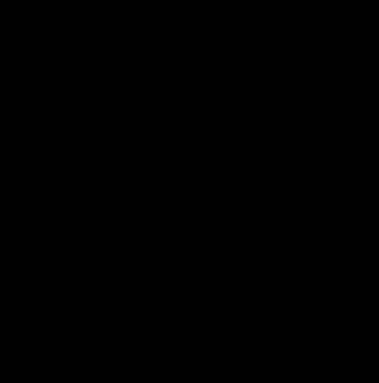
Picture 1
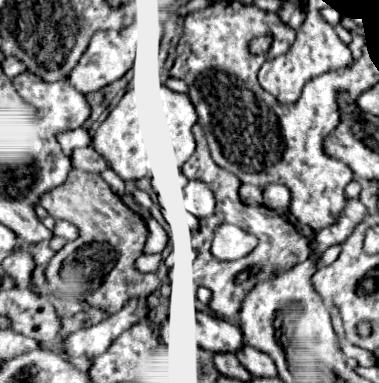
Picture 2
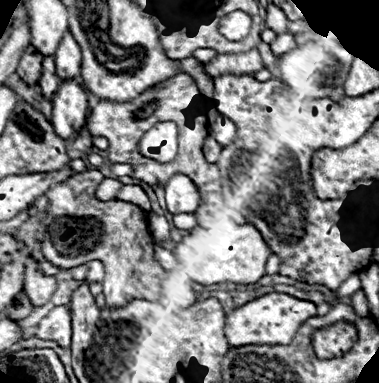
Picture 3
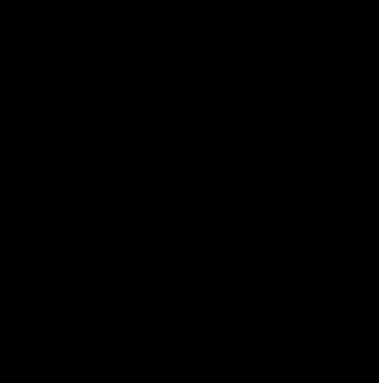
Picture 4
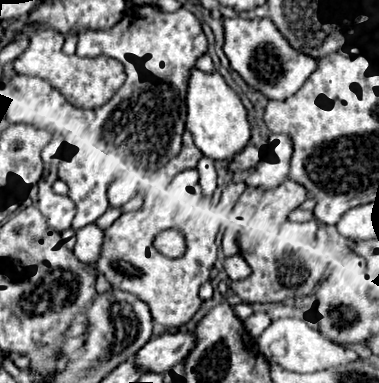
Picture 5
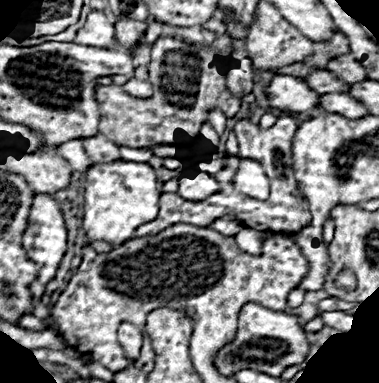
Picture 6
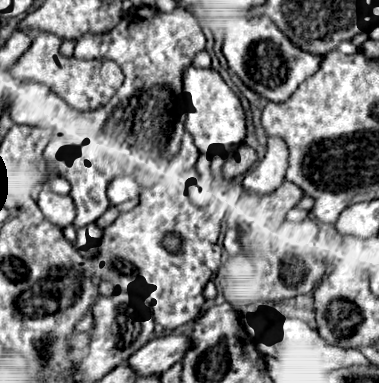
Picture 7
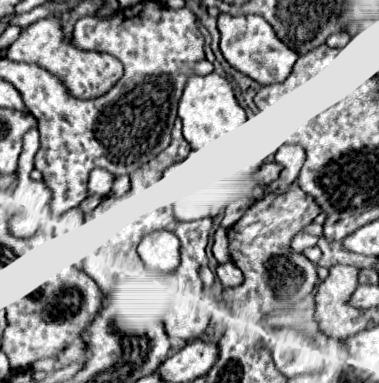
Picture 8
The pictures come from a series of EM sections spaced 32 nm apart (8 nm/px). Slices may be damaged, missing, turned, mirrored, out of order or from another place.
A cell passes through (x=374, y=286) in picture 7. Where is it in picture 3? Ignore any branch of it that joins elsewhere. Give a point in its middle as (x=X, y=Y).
(x=11, y=252)

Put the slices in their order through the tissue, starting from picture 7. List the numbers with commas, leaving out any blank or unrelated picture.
7, 5, 8, 3, 2, 6

